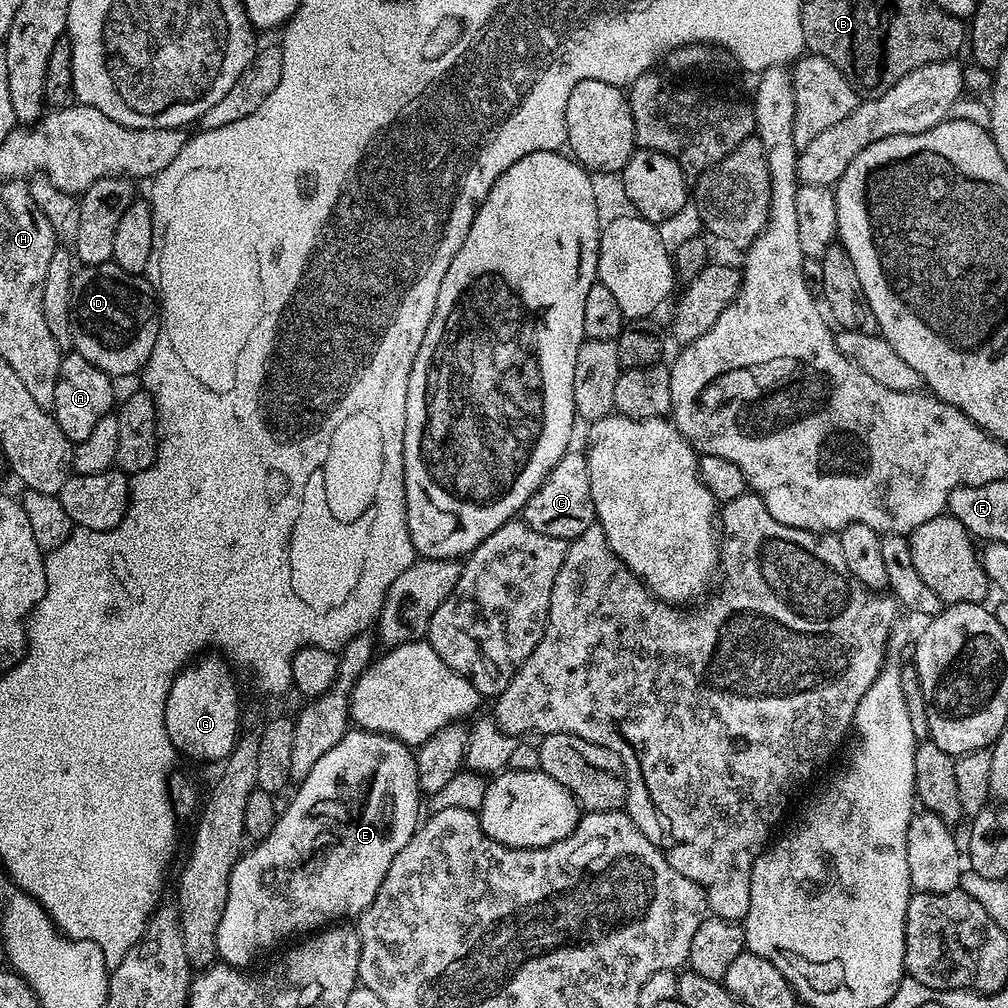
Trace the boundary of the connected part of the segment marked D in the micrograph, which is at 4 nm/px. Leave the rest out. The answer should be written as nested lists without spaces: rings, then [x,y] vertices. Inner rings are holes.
[[[111,262],[81,267],[72,277],[70,326],[72,348],[82,358],[86,358],[86,362],[98,366],[98,370],[113,378],[132,376],[135,372],[137,375],[150,358],[160,333],[160,313],[154,289],[144,276],[132,276]]]

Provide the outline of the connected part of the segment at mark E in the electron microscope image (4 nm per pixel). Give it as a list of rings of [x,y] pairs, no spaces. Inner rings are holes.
[[[350,730],[320,761],[314,762],[314,770],[306,774],[306,778],[299,781],[296,793],[292,792],[286,812],[277,816],[274,830],[265,840],[259,841],[241,855],[234,870],[230,874],[230,886],[226,894],[226,906],[222,910],[222,922],[218,922],[216,931],[216,950],[219,959],[225,964],[237,965],[241,960],[248,960],[248,956],[256,956],[260,948],[268,948],[272,940],[280,940],[280,936],[288,936],[288,932],[296,932],[296,928],[308,928],[310,924],[315,930],[323,929],[333,922],[344,922],[349,918],[359,917],[374,902],[374,894],[378,894],[378,886],[382,886],[382,878],[386,878],[386,870],[390,870],[390,862],[394,862],[394,854],[410,842],[410,838],[421,823],[420,800],[422,793],[418,786],[416,773],[416,757],[413,749],[401,740],[392,736],[384,736],[380,732],[365,732],[363,730]]]

